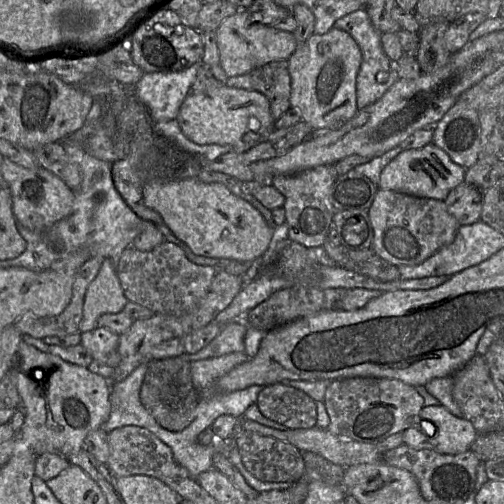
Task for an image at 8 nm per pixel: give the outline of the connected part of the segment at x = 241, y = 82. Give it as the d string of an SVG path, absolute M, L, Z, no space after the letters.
M288 59L270 62L240 76L228 77L226 85L257 91L265 95L270 101L274 120L279 119L291 107L291 77Z

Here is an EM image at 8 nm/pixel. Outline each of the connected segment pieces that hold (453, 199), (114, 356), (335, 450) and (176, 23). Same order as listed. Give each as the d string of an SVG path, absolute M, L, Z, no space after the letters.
M462 183L449 192L444 202L448 212L460 225L468 225L480 221L483 198L482 190Z
M97 327L81 333L82 345L93 357L93 361L115 368L120 362L118 353L119 334Z
M243 418L242 429L289 442L296 446L301 452L311 451L317 453L325 459L343 467L349 467L362 463L375 463L381 459L383 454L378 449L376 443L365 443L352 439L345 439L333 434L327 428L324 429L318 426L314 426L312 428L278 430L259 424L253 420Z
M168 8L159 11L143 24L127 45L133 63L144 73L186 70L193 64L201 62L204 54L202 33L185 25L180 16Z

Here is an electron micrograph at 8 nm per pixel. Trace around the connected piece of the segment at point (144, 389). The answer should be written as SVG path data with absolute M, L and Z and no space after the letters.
M180 356L146 361L147 370L140 389L140 401L157 423L170 431L180 431L187 427L194 418L200 393L195 388L190 362Z

